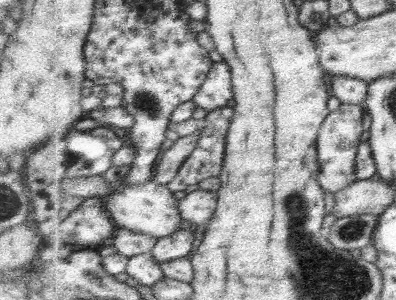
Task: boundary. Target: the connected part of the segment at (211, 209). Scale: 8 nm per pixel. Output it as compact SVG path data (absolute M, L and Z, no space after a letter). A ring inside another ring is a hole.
M199 189L183 197L180 202L185 222L201 225L213 220L219 208L220 197L218 192Z

